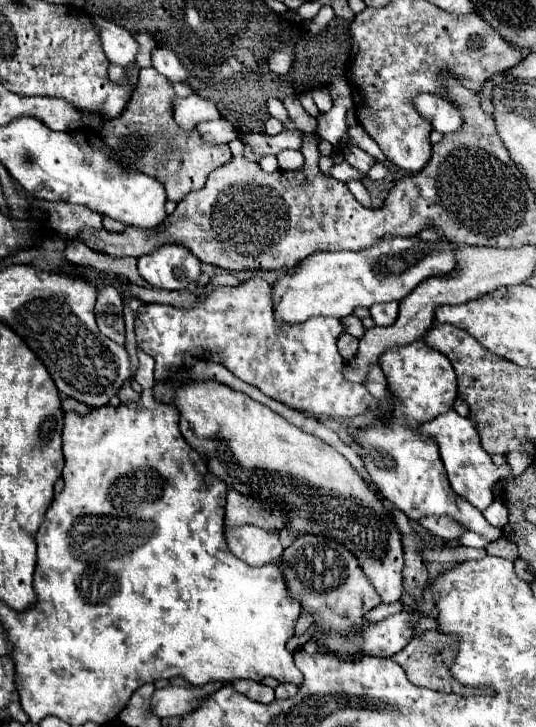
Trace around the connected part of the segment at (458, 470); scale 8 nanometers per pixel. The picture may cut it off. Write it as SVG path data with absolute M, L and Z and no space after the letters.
M455 409L445 411L443 415L437 415L433 421L425 423L421 427L421 433L431 435L437 445L439 445L439 453L441 453L441 461L445 465L447 477L451 479L451 489L465 501L469 501L473 507L477 507L479 511L485 511L491 503L493 503L493 493L491 487L503 479L511 475L511 467L508 464L499 467L493 465L491 457L485 453L485 449L481 447L479 435L471 423L471 419L459 417Z

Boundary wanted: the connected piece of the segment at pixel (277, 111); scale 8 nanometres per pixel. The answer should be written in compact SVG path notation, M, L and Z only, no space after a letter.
M269 97L269 99L267 99L267 109L269 109L269 113L271 113L273 117L277 117L279 121L285 121L285 119L287 119L287 109L283 107L283 103L281 103L279 99Z

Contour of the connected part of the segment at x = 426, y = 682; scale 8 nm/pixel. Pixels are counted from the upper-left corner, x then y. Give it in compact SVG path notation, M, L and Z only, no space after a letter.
M425 631L421 637L413 637L403 647L403 651L395 653L391 659L403 667L403 671L407 673L407 679L413 685L421 685L421 687L429 687L429 689L437 689L437 691L447 691L447 693L469 695L471 689L461 687L449 673L449 665L455 657L455 651L457 651L455 639L449 639L447 635L443 635L439 631Z

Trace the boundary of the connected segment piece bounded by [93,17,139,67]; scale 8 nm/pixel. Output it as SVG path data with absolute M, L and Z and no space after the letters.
M95 17L93 23L101 35L105 55L111 63L125 67L137 57L139 43L127 29L123 29L121 25L115 25L111 21L105 21L103 17Z

